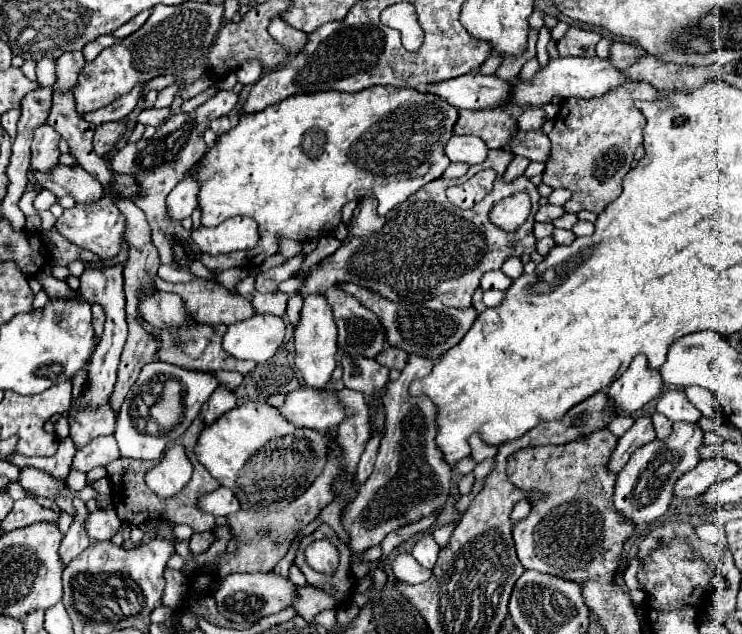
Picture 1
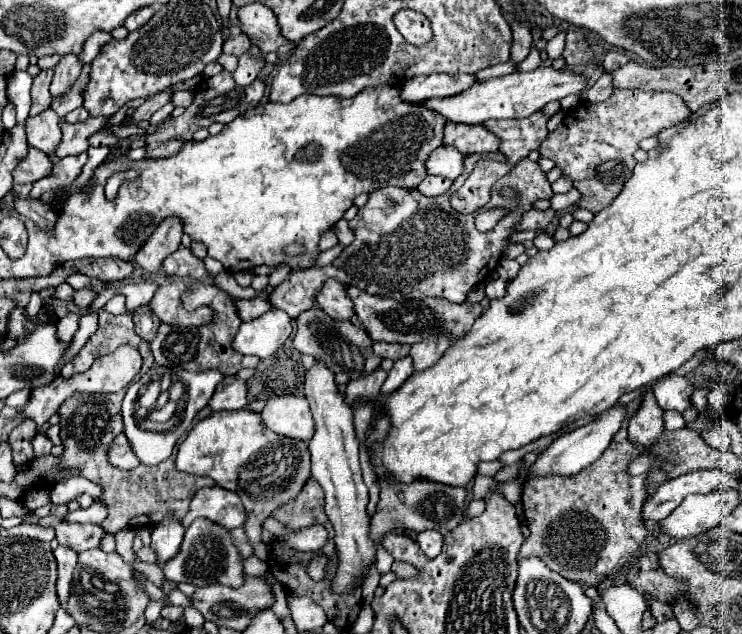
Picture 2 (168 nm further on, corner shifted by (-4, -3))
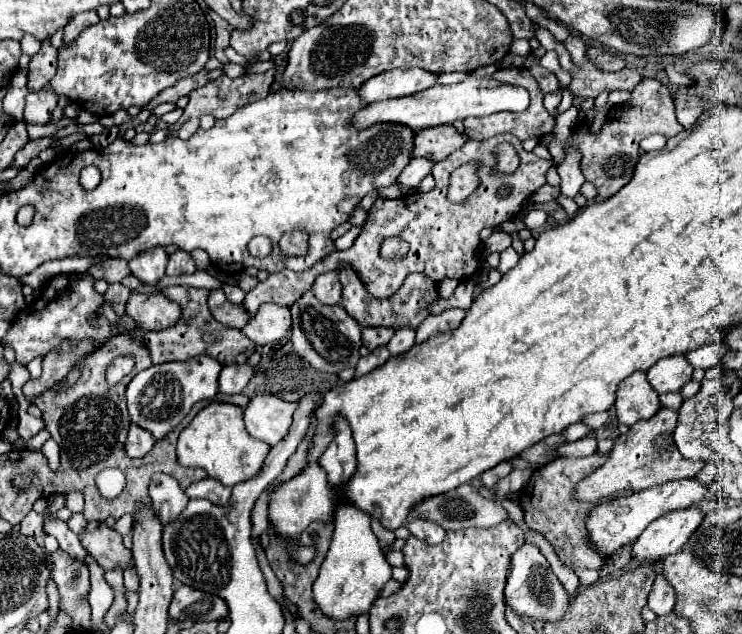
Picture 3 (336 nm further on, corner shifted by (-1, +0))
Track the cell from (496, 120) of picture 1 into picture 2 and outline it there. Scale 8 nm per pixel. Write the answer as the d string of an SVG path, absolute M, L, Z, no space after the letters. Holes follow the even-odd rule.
M446 124L444 126L444 144L454 146L464 154L486 154L496 152L500 140L492 136L484 126L466 126L466 124Z

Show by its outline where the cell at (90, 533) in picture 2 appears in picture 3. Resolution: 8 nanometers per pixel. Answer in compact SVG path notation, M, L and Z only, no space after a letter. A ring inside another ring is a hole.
M99 521L87 523L79 539L103 569L113 569L115 565L125 567L131 561L131 551L123 545L121 535L107 523Z

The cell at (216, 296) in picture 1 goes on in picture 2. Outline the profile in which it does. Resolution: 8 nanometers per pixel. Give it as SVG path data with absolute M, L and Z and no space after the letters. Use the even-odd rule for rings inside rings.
M174 280L166 286L160 286L154 298L148 302L150 310L158 316L160 322L170 326L200 326L212 322L212 310L208 306L200 306L196 310L184 310L180 296L188 290L186 282Z

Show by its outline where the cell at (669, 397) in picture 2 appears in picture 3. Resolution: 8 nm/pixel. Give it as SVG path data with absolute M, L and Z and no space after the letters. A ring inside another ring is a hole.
M675 355L657 361L657 365L647 371L647 381L657 393L675 393L691 381L691 373L693 367L687 363L685 355Z

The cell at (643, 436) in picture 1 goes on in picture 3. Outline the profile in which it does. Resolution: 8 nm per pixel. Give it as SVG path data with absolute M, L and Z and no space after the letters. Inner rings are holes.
M633 373L633 377L627 377L625 381L621 381L617 389L617 399L615 399L619 423L625 423L627 427L631 427L637 421L653 417L653 413L657 413L659 407L661 407L659 395L647 383L645 373Z

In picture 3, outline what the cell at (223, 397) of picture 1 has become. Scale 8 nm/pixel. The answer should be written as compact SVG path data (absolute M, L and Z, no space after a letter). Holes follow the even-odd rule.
M249 365L223 367L219 375L219 393L225 393L225 395L241 393L243 387L249 383L251 375L253 375L253 369Z

